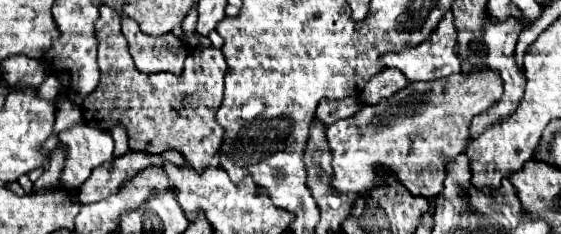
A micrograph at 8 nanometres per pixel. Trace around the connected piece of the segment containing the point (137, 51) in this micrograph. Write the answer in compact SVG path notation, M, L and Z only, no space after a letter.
M122 17L122 35L128 41L134 67L140 73L158 73L158 71L172 71L174 75L182 73L188 47L180 37L172 33L158 37L144 35L136 27L136 21L128 17Z

